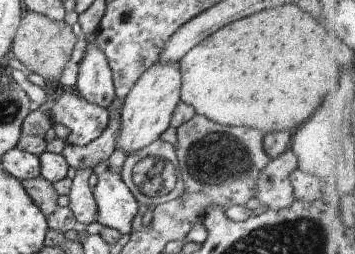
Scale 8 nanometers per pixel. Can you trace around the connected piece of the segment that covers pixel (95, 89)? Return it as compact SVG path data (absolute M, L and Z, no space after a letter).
M95 34L87 35L85 43L87 51L79 63L76 94L93 105L108 108L116 98L111 68L105 53L97 47Z

